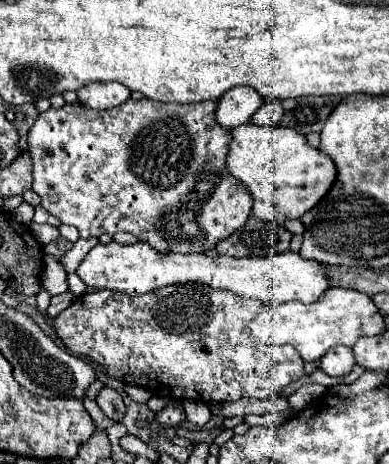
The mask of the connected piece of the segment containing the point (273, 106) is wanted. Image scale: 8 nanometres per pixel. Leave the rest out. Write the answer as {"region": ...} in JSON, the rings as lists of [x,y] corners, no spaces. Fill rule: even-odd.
{"region":[[[266,100],[262,108],[252,116],[252,122],[260,126],[274,126],[282,122],[282,116],[284,116],[284,108],[280,100]]]}

